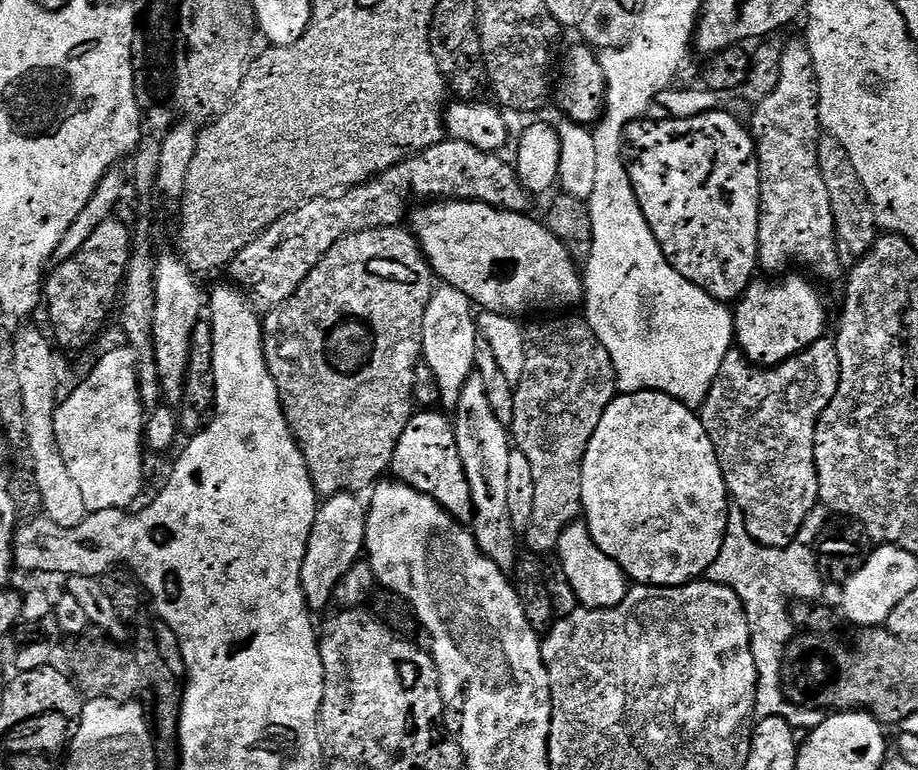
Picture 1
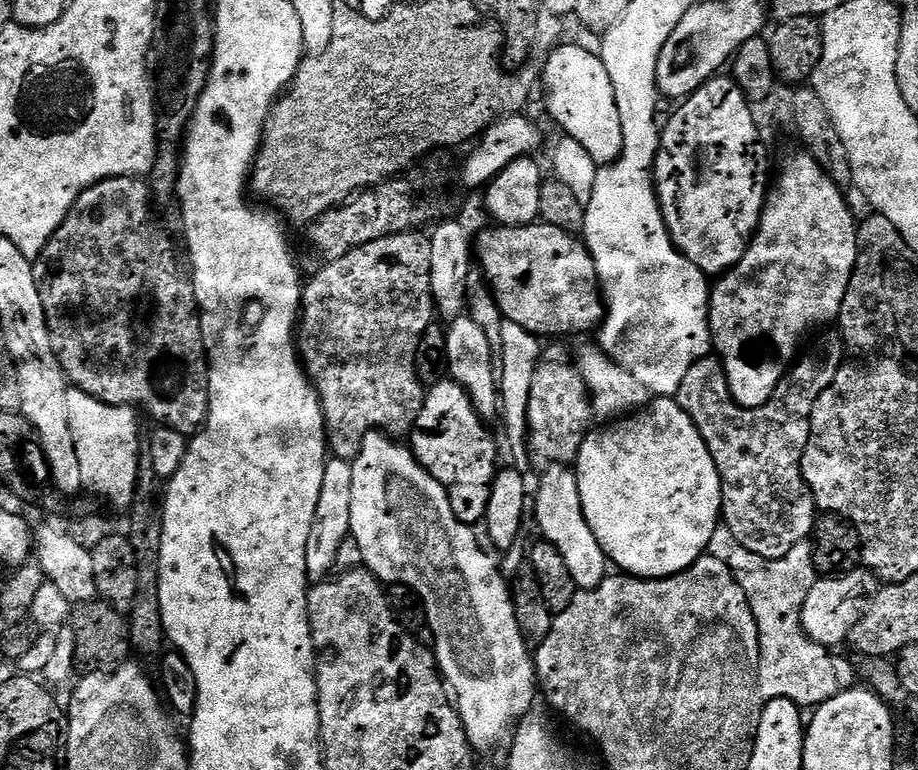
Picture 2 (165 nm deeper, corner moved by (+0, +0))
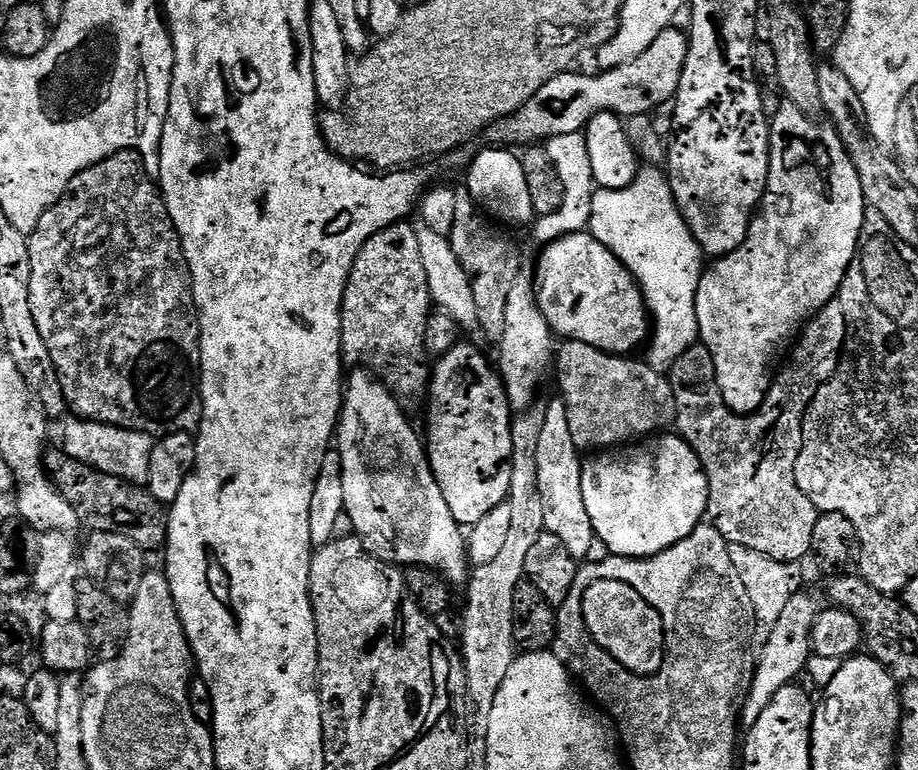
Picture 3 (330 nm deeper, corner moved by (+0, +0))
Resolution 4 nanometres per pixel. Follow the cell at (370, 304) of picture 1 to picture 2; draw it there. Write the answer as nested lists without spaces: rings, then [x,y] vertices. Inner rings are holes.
[[[420,230],[395,232],[392,236],[383,236],[374,242],[366,242],[366,246],[358,246],[354,250],[350,250],[345,256],[338,258],[338,262],[323,265],[313,276],[316,277],[309,284],[307,281],[302,288],[298,331],[295,333],[296,347],[300,363],[304,365],[304,373],[315,386],[320,399],[324,415],[324,435],[328,438],[328,451],[337,460],[351,462],[360,453],[360,447],[368,432],[379,430],[384,435],[393,438],[407,437],[415,428],[416,419],[424,405],[426,388],[416,376],[416,351],[418,342],[422,338],[422,330],[426,330],[426,326],[434,323],[434,301],[430,286],[430,239]]]

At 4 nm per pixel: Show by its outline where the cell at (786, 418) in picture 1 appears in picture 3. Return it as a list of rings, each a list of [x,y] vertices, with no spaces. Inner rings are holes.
[[[839,298],[831,300],[826,307],[823,308],[819,314],[813,316],[811,320],[808,321],[807,324],[804,325],[802,331],[799,333],[798,339],[795,341],[794,347],[791,349],[790,355],[787,357],[788,365],[785,366],[784,369],[781,367],[779,371],[775,373],[774,379],[772,381],[772,389],[768,391],[768,397],[764,399],[764,404],[762,407],[758,409],[757,412],[751,414],[741,414],[738,412],[732,412],[726,406],[726,402],[722,398],[722,394],[720,393],[720,387],[718,386],[718,382],[716,381],[716,371],[714,370],[714,358],[710,358],[710,350],[708,347],[702,343],[694,343],[690,346],[690,350],[686,350],[686,354],[682,354],[678,358],[678,362],[674,362],[674,366],[670,369],[670,379],[672,381],[672,389],[674,390],[674,394],[676,395],[676,423],[674,425],[675,431],[679,433],[679,435],[683,436],[684,441],[692,447],[694,450],[694,454],[698,454],[698,458],[700,459],[700,465],[702,466],[702,470],[706,474],[706,478],[708,479],[708,511],[706,513],[707,519],[713,524],[719,532],[727,538],[729,544],[737,544],[738,546],[746,546],[750,550],[754,550],[759,552],[759,554],[764,554],[768,558],[774,558],[778,564],[795,564],[797,562],[803,561],[803,556],[806,557],[812,551],[812,539],[814,538],[814,526],[818,522],[818,518],[820,517],[821,513],[817,510],[814,506],[814,502],[810,502],[810,498],[806,498],[806,494],[802,494],[802,490],[798,486],[798,482],[796,481],[796,463],[798,462],[798,454],[802,450],[802,434],[804,433],[804,415],[806,414],[806,410],[810,406],[810,402],[814,398],[814,394],[818,394],[818,390],[821,386],[828,381],[831,376],[836,373],[838,370],[838,366],[840,365],[840,357],[844,355],[844,341],[848,338],[848,327],[846,326],[846,310],[842,310],[842,302]]]

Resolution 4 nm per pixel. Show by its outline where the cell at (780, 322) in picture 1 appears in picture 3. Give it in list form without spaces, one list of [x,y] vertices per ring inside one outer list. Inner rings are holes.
[[[787,102],[781,103],[771,113],[772,149],[770,150],[770,166],[768,167],[768,185],[764,191],[764,198],[760,201],[758,211],[753,215],[752,224],[748,228],[742,246],[738,246],[738,250],[734,250],[729,256],[713,259],[705,267],[704,274],[698,282],[698,294],[696,295],[696,317],[698,318],[698,330],[700,331],[698,340],[699,343],[706,345],[710,350],[710,358],[714,358],[716,381],[726,406],[732,412],[751,414],[762,407],[764,399],[768,397],[768,391],[772,389],[774,369],[777,367],[776,359],[780,355],[782,355],[781,357],[785,355],[786,349],[793,343],[794,337],[813,316],[819,314],[831,300],[839,297],[840,287],[846,278],[849,266],[852,264],[858,246],[858,238],[862,234],[866,205],[862,194],[862,182],[858,178],[858,170],[854,166],[846,146],[840,141],[836,129],[832,127],[831,123],[823,122],[824,124],[819,124],[818,121],[819,119],[798,110],[798,106]]]

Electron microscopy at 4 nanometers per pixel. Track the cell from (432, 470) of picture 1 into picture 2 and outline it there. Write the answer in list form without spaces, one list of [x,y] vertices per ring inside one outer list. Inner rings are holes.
[[[445,378],[427,389],[416,426],[410,433],[410,447],[416,461],[447,490],[454,514],[469,526],[483,521],[490,502],[492,479],[498,471],[496,444],[488,428],[474,410],[464,387]]]

